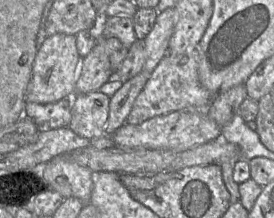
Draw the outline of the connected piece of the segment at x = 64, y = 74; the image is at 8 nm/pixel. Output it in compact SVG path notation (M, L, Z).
M55 34L45 39L38 48L31 73L31 80L27 86L25 101L49 104L63 98L73 97L75 84L79 76L81 60L76 48L76 35Z

